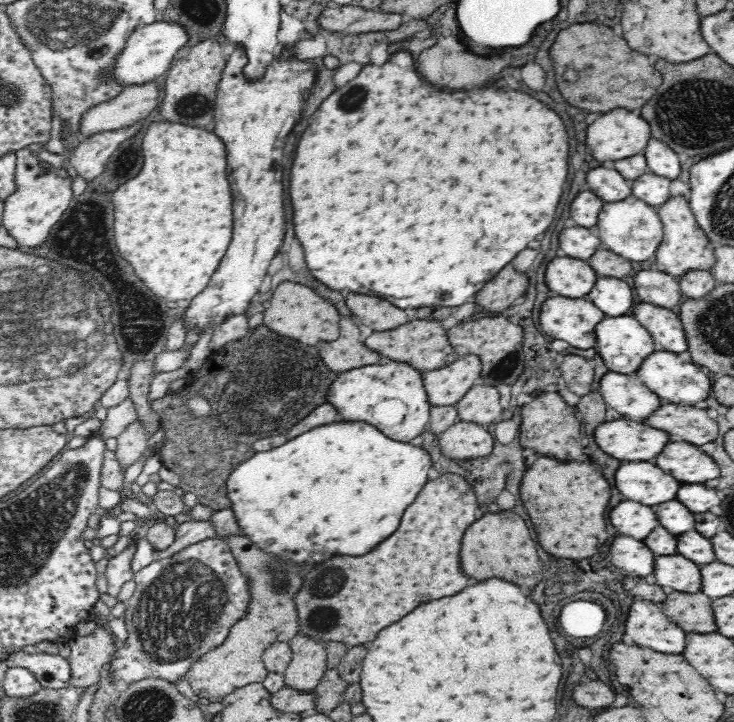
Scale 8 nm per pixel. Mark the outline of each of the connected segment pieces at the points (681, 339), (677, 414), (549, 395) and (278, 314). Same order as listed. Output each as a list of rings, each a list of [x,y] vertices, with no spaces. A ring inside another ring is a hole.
[[[639,302],[634,307],[632,316],[636,316],[636,320],[649,330],[655,350],[675,353],[688,350],[682,322],[675,309]]]
[[[666,402],[656,410],[656,414],[652,414],[652,418],[644,422],[652,428],[668,432],[672,440],[684,440],[696,446],[708,444],[718,436],[718,424],[708,418],[706,410],[694,406],[676,406]]]
[[[544,392],[534,397],[532,401],[522,407],[521,422],[519,423],[519,440],[524,448],[532,448],[544,456],[556,460],[576,460],[582,456],[580,446],[580,422],[574,416],[574,408],[556,392]]]
[[[280,284],[265,306],[263,325],[278,335],[315,347],[319,342],[332,342],[339,337],[341,316],[338,309],[303,284]]]

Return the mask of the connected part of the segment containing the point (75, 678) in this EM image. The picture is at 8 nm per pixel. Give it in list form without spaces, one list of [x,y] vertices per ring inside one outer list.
[[[98,627],[92,634],[74,637],[69,643],[71,648],[70,687],[89,687],[100,680],[100,670],[112,660],[114,641],[112,635]]]

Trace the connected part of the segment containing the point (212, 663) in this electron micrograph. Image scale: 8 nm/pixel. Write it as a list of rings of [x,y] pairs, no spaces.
[[[244,535],[228,538],[240,570],[247,573],[251,601],[248,612],[234,626],[224,641],[200,660],[192,664],[186,673],[185,680],[189,682],[195,695],[208,698],[209,702],[222,702],[225,696],[243,686],[252,683],[262,683],[269,673],[262,662],[264,649],[273,642],[289,642],[297,635],[298,617],[294,607],[294,594],[300,590],[303,579],[298,573],[298,567],[276,559],[274,555],[260,550]]]

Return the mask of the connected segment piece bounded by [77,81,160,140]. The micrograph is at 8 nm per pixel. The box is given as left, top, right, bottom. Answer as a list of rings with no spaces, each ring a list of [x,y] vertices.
[[[156,81],[124,87],[114,98],[100,102],[86,110],[78,122],[78,135],[86,140],[99,132],[127,129],[142,123],[158,107]]]

